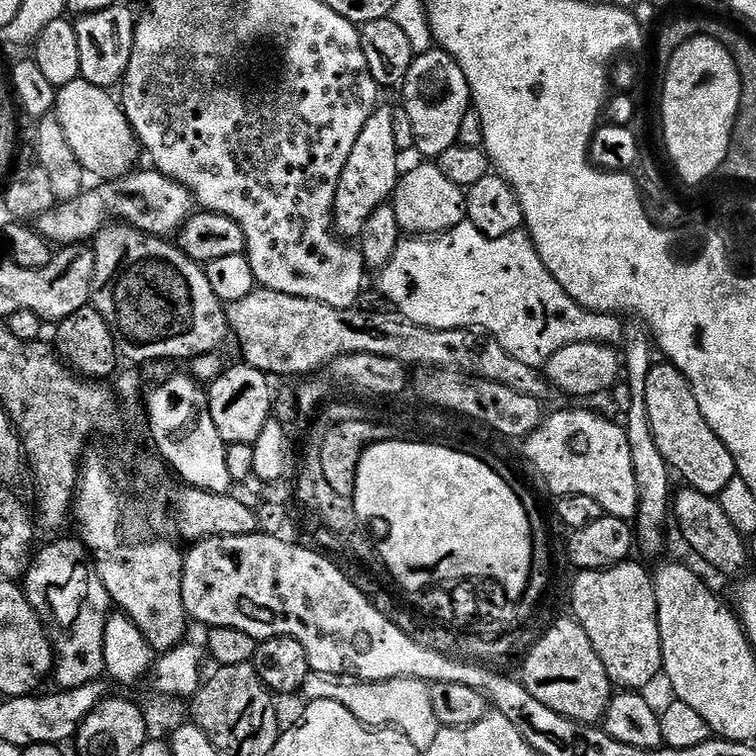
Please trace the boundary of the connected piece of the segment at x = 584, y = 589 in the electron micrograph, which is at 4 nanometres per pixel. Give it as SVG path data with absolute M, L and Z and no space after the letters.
M625 562L612 568L599 568L589 572L577 571L572 580L571 615L586 630L586 638L594 646L598 658L602 658L602 666L606 666L606 674L613 685L624 690L644 690L644 687L657 675L661 675L664 667L660 631L658 630L658 606L656 591L652 585L653 573L647 572L640 564Z

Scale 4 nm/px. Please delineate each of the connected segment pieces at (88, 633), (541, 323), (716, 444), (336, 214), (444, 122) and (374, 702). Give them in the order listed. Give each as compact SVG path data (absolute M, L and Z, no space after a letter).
M79 539L56 540L48 544L40 553L31 557L31 564L22 580L24 595L28 597L33 610L46 629L46 635L54 649L54 680L57 689L80 687L83 684L97 681L104 672L104 655L102 638L106 622L110 615L110 601L106 586L102 586L100 576L96 573L90 553Z
M465 222L445 232L437 232L431 238L401 238L392 257L385 262L383 268L379 269L378 276L380 276L381 294L392 303L389 305L395 311L406 317L410 322L414 322L423 328L433 328L434 330L454 330L455 328L479 330L496 339L502 346L502 350L506 350L506 354L518 358L518 362L526 362L526 366L534 369L547 365L548 359L554 354L558 354L558 350L562 350L562 346L570 346L578 342L594 342L595 344L616 346L624 338L625 321L619 315L606 312L591 312L589 308L584 308L578 302L574 302L574 298L570 298L570 294L566 294L566 290L562 290L562 286L558 286L554 274L550 274L550 270L546 270L546 266L534 246L534 242L528 237L527 231L524 230L511 232L502 238L490 238L486 234L482 234L478 230L478 226Z
M653 363L650 374L646 374L646 410L650 414L654 442L658 442L658 450L662 450L662 458L666 458L669 469L677 477L680 475L687 487L719 497L727 484L737 477L734 458L706 422L690 382L686 382L672 363L663 363Z
M377 106L370 118L366 118L366 126L362 126L362 134L358 134L358 142L354 142L354 150L350 150L350 158L346 158L346 166L342 166L342 174L338 178L338 190L334 194L334 210L332 218L334 228L341 237L358 238L362 234L362 226L366 226L370 214L378 206L391 201L392 194L396 190L396 184L400 181L402 167L400 168L400 156L402 149L394 142L394 114L392 108Z
M435 46L429 48L429 52L424 52L421 56L419 53L413 59L410 70L406 74L402 85L404 91L402 107L406 110L406 114L410 114L416 143L415 151L424 155L421 157L435 158L450 150L450 146L458 142L458 130L462 127L462 118L466 118L466 114L472 108L472 91L466 82L466 74L462 74L462 66L458 66L458 62L450 58L450 54L446 54L441 48Z
M309 671L302 689L305 701L333 700L350 710L354 718L358 718L363 724L377 730L382 728L395 728L398 732L404 732L410 742L421 750L428 748L434 738L438 738L441 725L434 714L431 702L431 690L423 680L411 680L410 678L398 678L387 682L345 682L340 678L321 676L318 672Z

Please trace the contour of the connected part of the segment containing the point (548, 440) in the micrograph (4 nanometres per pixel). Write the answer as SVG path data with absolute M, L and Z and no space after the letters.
M568 408L565 412L554 413L553 416L545 415L537 428L526 437L524 447L531 453L532 459L536 460L536 464L540 464L540 469L542 469L541 474L544 476L544 480L547 484L547 491L549 493L553 492L553 494L556 495L556 498L563 498L565 496L585 496L586 498L594 498L594 502L598 502L598 506L607 513L607 515L618 518L619 520L627 520L629 522L635 521L640 510L638 486L636 485L636 479L634 478L634 461L630 459L628 433L621 425L619 428L614 421L607 420L606 417L599 416L596 412L587 412L584 408Z

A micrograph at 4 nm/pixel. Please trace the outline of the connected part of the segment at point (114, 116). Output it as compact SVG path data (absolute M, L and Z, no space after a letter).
M81 78L62 86L57 91L54 107L54 115L58 118L58 122L62 122L66 142L70 142L70 150L74 150L74 154L80 165L84 167L85 173L89 177L97 176L97 181L100 182L111 182L122 176L127 176L137 167L136 159L142 156L142 145L136 139L136 132L132 129L131 122L126 118L121 101L117 97L115 100L111 96L112 94L109 89L99 88Z

